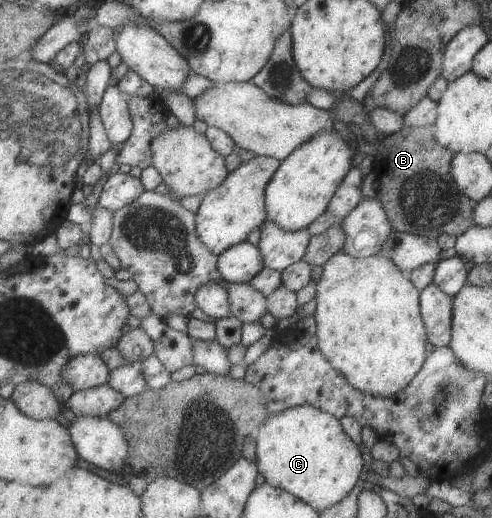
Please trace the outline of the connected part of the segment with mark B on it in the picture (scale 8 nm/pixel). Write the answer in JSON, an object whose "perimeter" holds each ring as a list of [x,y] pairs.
{"perimeter":[[[431,125],[416,128],[401,128],[395,134],[389,134],[380,140],[375,159],[376,198],[383,206],[387,221],[393,230],[436,239],[438,235],[447,234],[457,237],[472,223],[472,209],[476,202],[466,198],[451,179],[449,168],[452,151],[442,148],[434,140],[434,129]]]}

